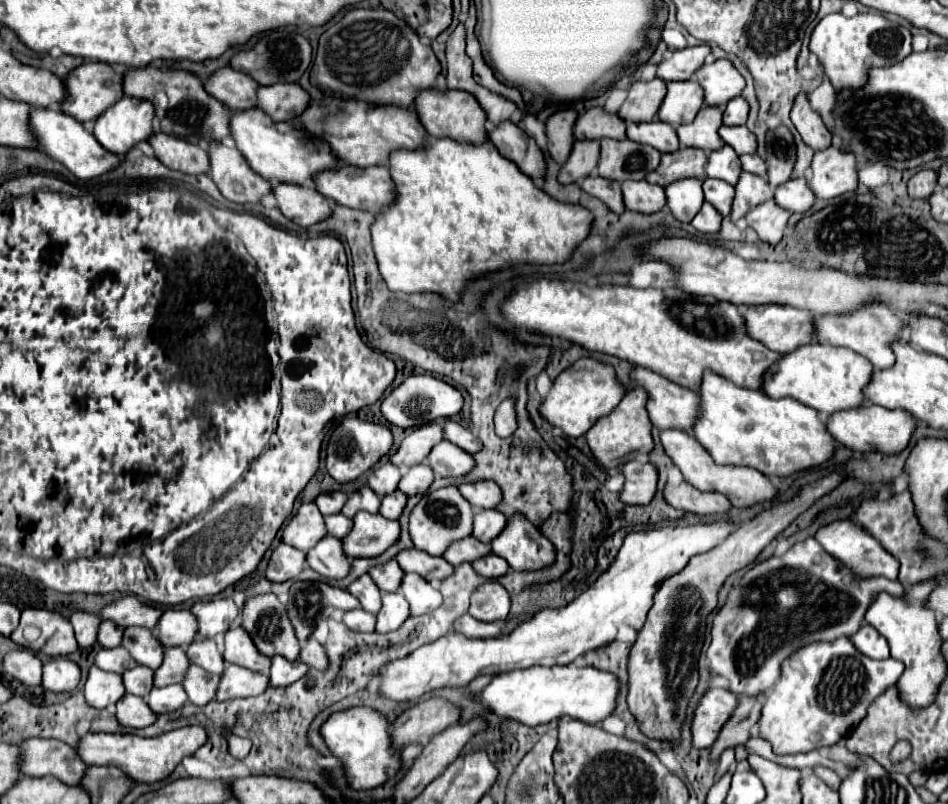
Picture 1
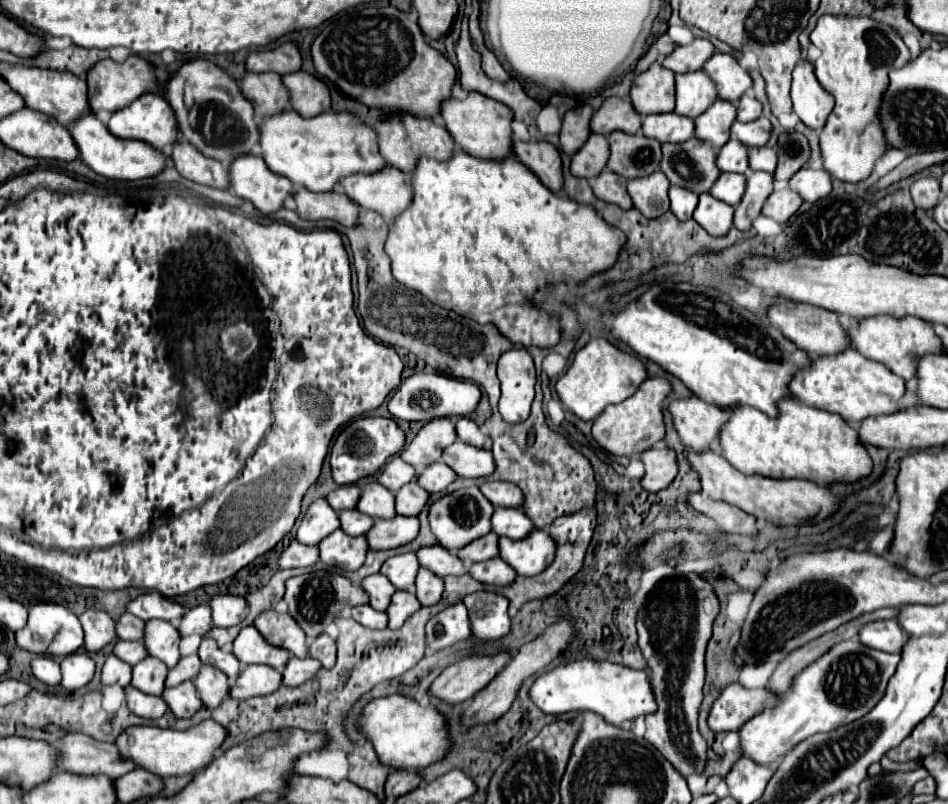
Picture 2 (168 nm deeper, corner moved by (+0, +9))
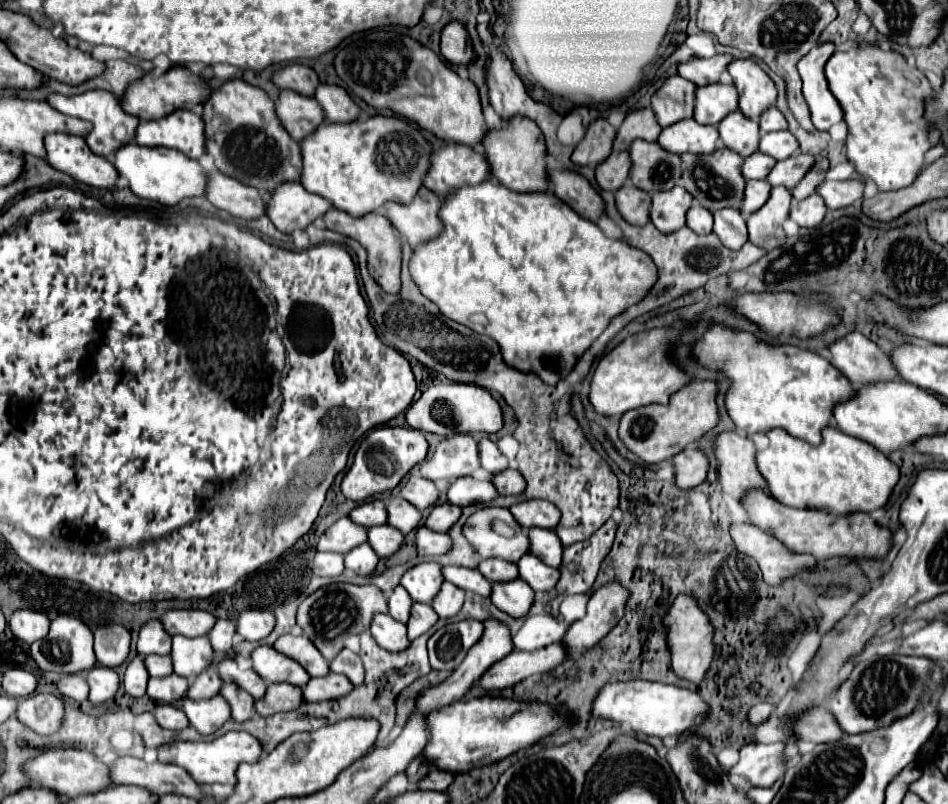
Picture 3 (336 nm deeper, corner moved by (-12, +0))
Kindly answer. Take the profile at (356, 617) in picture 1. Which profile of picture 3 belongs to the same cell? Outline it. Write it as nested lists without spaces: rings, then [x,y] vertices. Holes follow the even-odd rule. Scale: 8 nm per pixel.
[[[390,614],[374,616],[370,632],[378,646],[388,652],[402,652],[410,646],[410,640],[406,636],[406,624],[396,622]]]

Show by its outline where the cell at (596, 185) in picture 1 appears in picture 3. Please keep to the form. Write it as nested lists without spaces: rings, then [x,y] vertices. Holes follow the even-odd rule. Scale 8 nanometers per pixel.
[[[630,184],[622,186],[616,192],[616,204],[620,214],[634,226],[644,226],[650,222],[650,204],[652,198],[648,192],[642,192]]]

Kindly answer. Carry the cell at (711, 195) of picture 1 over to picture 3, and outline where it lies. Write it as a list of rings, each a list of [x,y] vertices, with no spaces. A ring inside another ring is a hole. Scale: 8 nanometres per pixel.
[[[748,180],[748,182],[746,182],[746,196],[744,196],[744,202],[742,202],[740,212],[742,212],[744,216],[748,216],[748,214],[760,210],[760,208],[766,204],[766,200],[768,200],[770,190],[772,190],[772,186],[770,186],[766,180],[764,180],[764,182]]]

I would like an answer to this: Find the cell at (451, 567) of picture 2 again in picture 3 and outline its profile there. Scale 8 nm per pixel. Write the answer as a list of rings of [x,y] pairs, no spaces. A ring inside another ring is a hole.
[[[444,566],[444,576],[448,582],[456,584],[458,588],[466,590],[466,592],[476,592],[484,598],[490,598],[492,594],[492,584],[490,580],[486,580],[478,570],[472,568],[458,568],[458,566]]]

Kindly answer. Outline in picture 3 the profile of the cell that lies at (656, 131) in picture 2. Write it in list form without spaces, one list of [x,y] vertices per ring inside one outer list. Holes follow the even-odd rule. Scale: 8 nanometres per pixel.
[[[694,118],[682,120],[678,124],[672,124],[670,128],[662,130],[662,136],[658,138],[658,144],[674,154],[710,154],[716,150],[718,130],[714,126],[702,126]]]

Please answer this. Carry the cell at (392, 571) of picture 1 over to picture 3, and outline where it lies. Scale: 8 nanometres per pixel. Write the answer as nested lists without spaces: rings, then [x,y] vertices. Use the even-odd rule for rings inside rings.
[[[426,562],[426,564],[418,564],[412,570],[408,570],[402,576],[400,584],[410,592],[414,602],[430,604],[434,596],[440,592],[442,582],[444,582],[442,566],[436,562]]]

